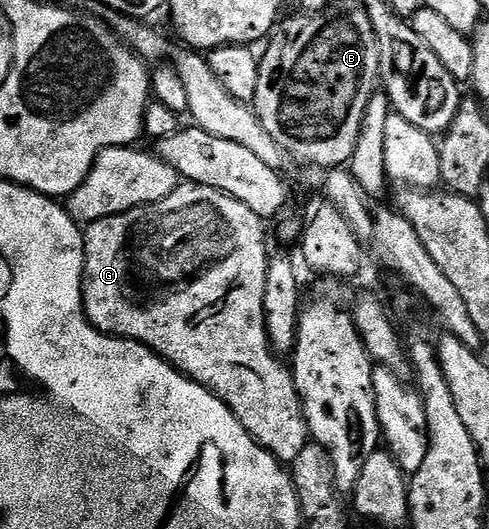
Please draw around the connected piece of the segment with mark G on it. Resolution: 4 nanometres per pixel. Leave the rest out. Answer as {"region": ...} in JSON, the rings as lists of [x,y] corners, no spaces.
{"region":[[[181,183],[168,197],[152,205],[139,205],[136,209],[90,222],[83,233],[83,309],[96,329],[112,337],[140,341],[142,345],[153,350],[158,357],[164,357],[174,369],[178,369],[186,377],[191,378],[198,385],[203,385],[213,395],[217,395],[217,399],[221,399],[221,403],[225,403],[225,407],[229,407],[229,411],[237,415],[241,427],[249,431],[249,435],[262,449],[269,450],[279,461],[289,463],[297,459],[297,454],[311,440],[311,432],[295,386],[295,374],[288,366],[286,369],[279,362],[282,360],[273,352],[271,341],[267,338],[265,275],[269,252],[267,253],[267,233],[263,230],[263,225],[265,225],[264,218],[258,217],[252,209],[245,207],[245,203],[213,187],[190,183]]]}

